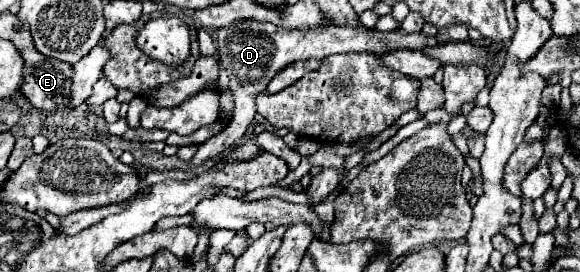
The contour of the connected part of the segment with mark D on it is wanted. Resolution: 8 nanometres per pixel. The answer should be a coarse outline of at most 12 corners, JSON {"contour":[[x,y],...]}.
{"contour":[[272,22],[216,30],[234,110],[194,166],[220,156],[252,124],[256,94],[296,60],[434,46],[402,30]]}

